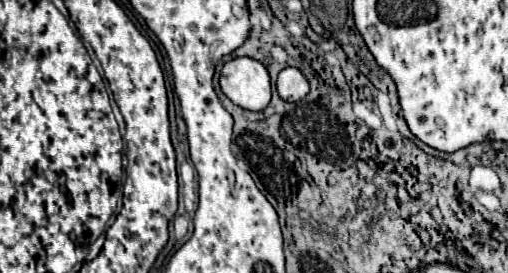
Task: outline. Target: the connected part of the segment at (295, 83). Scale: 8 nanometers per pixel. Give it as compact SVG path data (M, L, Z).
M295 67L283 69L279 73L275 85L277 85L277 95L283 101L299 101L309 91L309 83L307 83L305 75L299 69L295 69Z

